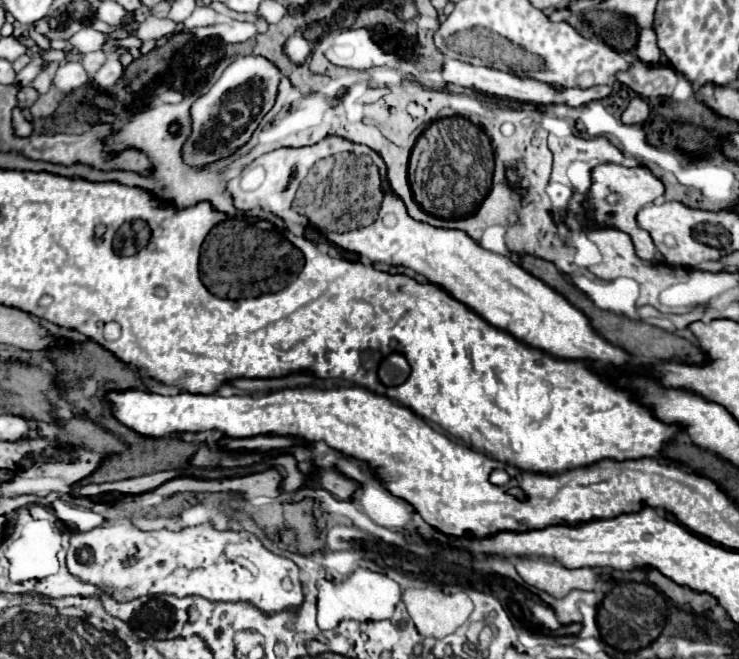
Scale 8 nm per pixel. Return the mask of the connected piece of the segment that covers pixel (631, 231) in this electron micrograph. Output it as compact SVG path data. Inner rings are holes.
M603 164L603 166L597 166L593 172L591 172L591 190L589 190L589 206L593 208L593 220L599 222L599 224L611 224L615 228L619 228L621 232L627 232L633 240L633 244L636 249L636 253L643 260L651 261L656 253L655 245L651 236L641 230L637 226L637 212L653 202L657 196L663 196L663 184L661 180L657 180L645 166L637 166L637 168L625 168L625 166L619 166L619 164ZM617 190L619 192L619 202L615 206L609 206L607 204L607 196ZM611 216L611 218L609 218Z

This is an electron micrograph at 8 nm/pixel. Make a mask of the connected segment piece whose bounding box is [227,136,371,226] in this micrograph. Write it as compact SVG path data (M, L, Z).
M327 136L325 140L321 140L321 142L313 144L313 146L305 146L305 148L279 148L279 150L263 154L261 158L257 158L249 166L245 166L245 170L243 170L243 174L239 178L229 180L227 190L231 192L231 196L235 200L235 206L239 210L263 208L263 210L269 210L269 212L281 216L283 220L293 220L295 218L295 222L307 226L307 216L295 214L291 210L291 204L293 204L295 192L299 188L299 182L307 176L309 168L317 160L323 160L327 156L333 156L333 154L339 154L339 152L347 152L347 150L353 152L353 154L369 154L371 152L365 146L351 144L351 142L347 142L343 138L337 138L337 136Z

